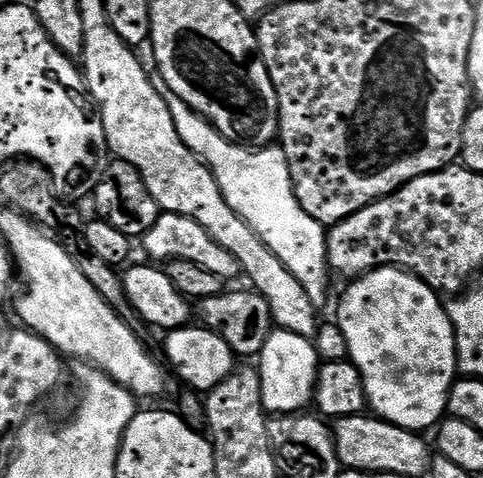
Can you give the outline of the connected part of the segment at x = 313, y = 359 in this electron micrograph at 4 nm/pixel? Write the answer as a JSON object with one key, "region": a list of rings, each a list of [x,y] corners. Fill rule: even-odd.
{"region":[[[275,328],[265,342],[265,346],[259,351],[257,357],[257,367],[261,378],[261,402],[263,411],[275,416],[289,416],[299,414],[304,411],[306,404],[310,405],[315,398],[315,383],[319,381],[319,370],[321,367],[321,357],[308,337],[301,334],[293,334],[284,328]]]}

